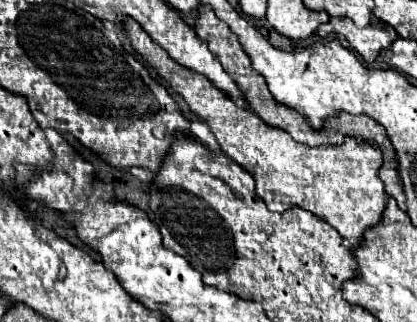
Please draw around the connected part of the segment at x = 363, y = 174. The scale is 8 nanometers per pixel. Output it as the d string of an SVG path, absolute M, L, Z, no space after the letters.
M129 17L123 21L123 29L127 31L135 51L141 53L147 63L185 97L199 119L209 125L223 153L253 175L257 193L271 211L283 213L291 207L301 207L335 227L353 247L361 245L365 231L381 221L387 207L387 195L379 179L383 155L377 145L355 137L345 137L339 147L307 147L297 143L287 131L271 127L253 111L235 105L235 101L215 89L215 85L211 85L203 75L197 75L173 61L169 53L151 41L151 37Z

